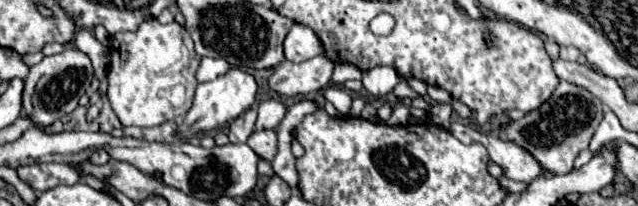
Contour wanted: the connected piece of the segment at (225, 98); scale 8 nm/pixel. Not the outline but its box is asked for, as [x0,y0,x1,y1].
[177,68,257,138]

